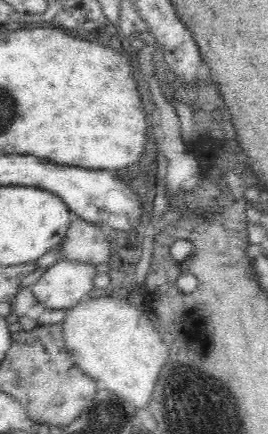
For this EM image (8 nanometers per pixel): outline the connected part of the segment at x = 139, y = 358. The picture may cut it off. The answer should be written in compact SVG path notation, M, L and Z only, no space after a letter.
M113 295L87 297L67 309L61 326L70 359L96 381L99 390L111 391L135 409L148 407L159 373L171 352L152 323L141 317L137 307Z

